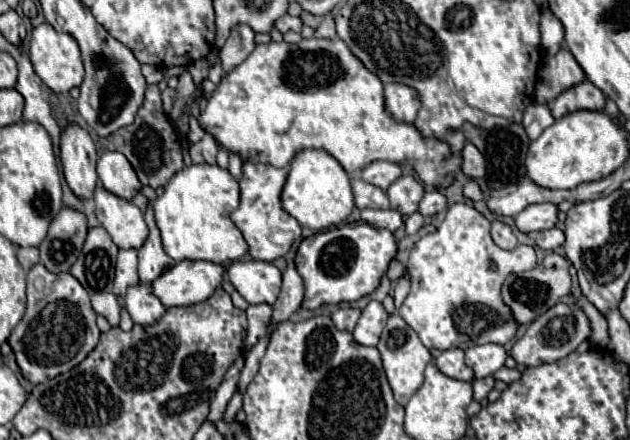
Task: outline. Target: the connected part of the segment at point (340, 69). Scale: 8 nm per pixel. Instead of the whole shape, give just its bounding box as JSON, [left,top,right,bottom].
[200,39,462,189]

